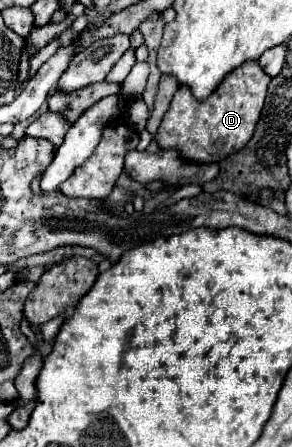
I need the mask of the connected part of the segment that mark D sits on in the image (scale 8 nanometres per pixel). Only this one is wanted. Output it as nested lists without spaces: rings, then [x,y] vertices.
[[[252,61],[228,73],[220,87],[206,101],[196,101],[186,87],[178,89],[154,137],[158,147],[176,149],[180,159],[190,163],[218,163],[226,159],[250,141],[260,119],[268,83],[270,77],[266,77],[260,65]]]

